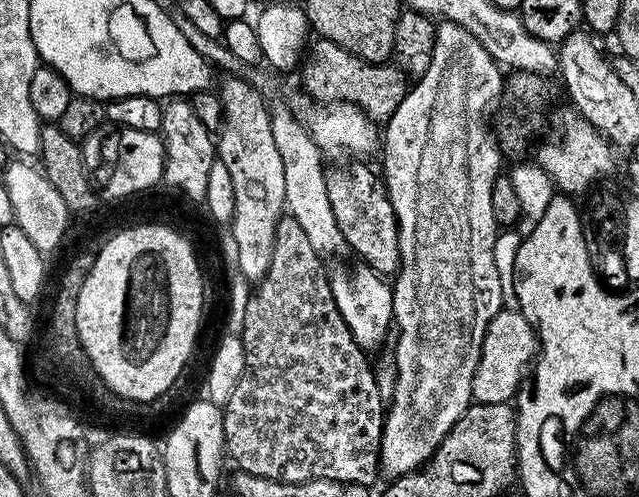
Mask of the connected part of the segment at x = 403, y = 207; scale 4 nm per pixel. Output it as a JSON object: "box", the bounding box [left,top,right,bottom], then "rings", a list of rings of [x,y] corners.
{"box":[379,22,505,477],"rings":[[[440,22],[435,28],[435,48],[433,49],[433,61],[429,61],[429,69],[424,75],[414,80],[413,86],[401,101],[401,105],[397,105],[397,109],[387,120],[385,130],[381,135],[381,156],[383,155],[381,178],[387,188],[387,195],[391,199],[393,213],[399,222],[399,270],[393,276],[393,313],[395,314],[393,327],[396,332],[399,330],[399,336],[395,339],[395,360],[393,360],[393,366],[396,369],[396,387],[393,389],[393,397],[385,411],[383,436],[379,442],[379,466],[382,474],[387,477],[398,477],[407,475],[410,471],[418,471],[437,450],[439,442],[446,437],[449,429],[457,425],[459,418],[473,403],[471,386],[473,377],[477,373],[477,365],[481,361],[485,333],[489,329],[489,321],[493,321],[493,317],[497,317],[497,313],[505,307],[503,303],[505,285],[497,273],[497,265],[493,257],[497,224],[493,217],[493,205],[491,204],[493,181],[501,174],[501,168],[499,168],[501,152],[496,136],[489,126],[489,119],[487,123],[487,106],[498,95],[500,98],[504,91],[504,72],[496,63],[495,58],[485,49],[485,45],[481,45],[481,41],[477,41],[477,37],[473,37],[473,33],[469,33],[469,29],[465,29],[460,24]]]}

